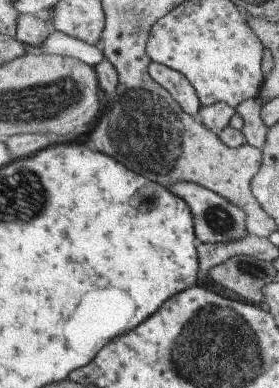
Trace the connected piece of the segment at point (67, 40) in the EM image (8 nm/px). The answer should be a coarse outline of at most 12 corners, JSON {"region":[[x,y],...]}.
{"region":[[54,30],[42,44],[24,44],[26,55],[104,60],[94,45]]}

